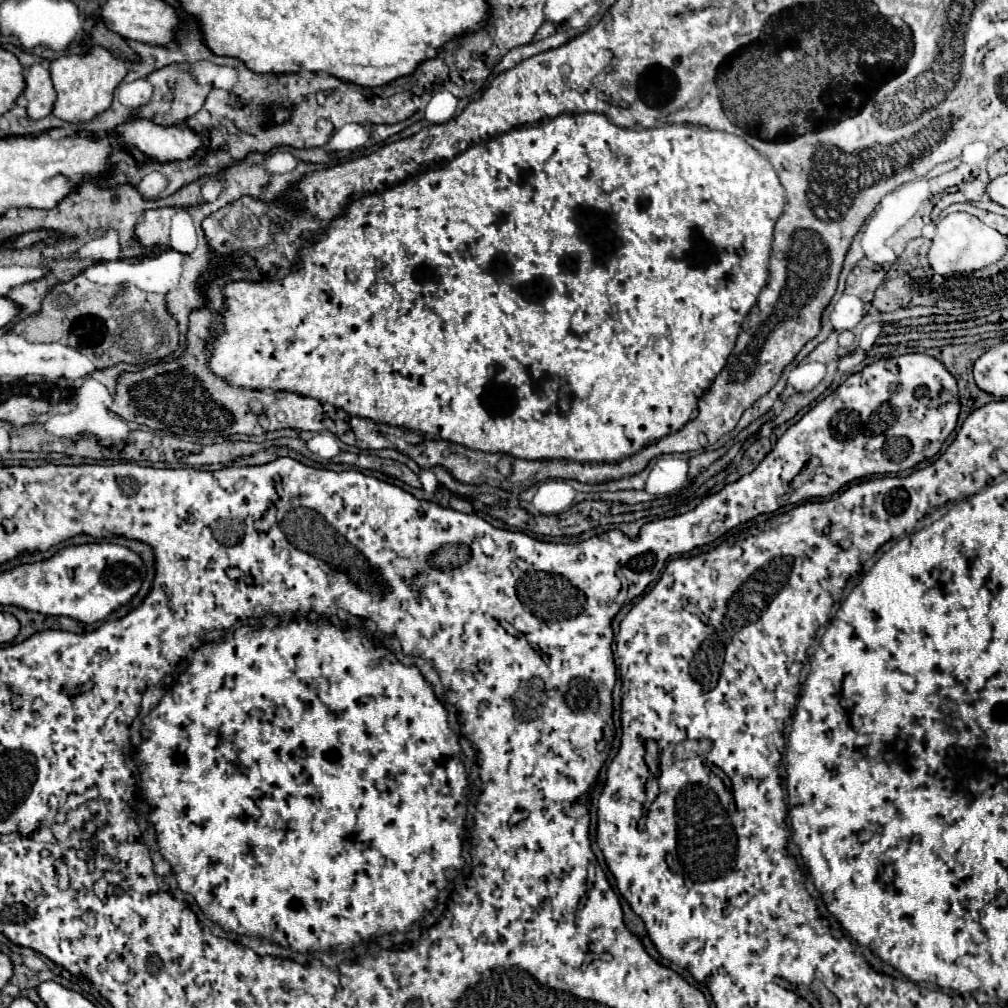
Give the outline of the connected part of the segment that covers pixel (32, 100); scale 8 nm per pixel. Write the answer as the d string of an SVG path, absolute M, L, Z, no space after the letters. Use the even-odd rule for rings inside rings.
M32 65L26 71L26 91L24 95L28 97L28 115L30 119L42 119L52 115L54 111L54 101L56 93L52 87L52 77L50 71L42 65Z

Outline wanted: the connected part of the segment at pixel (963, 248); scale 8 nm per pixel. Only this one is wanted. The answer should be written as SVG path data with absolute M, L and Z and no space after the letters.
M950 213L936 223L936 235L932 239L932 247L928 251L930 267L944 277L976 271L996 263L1006 253L1006 237L996 229L984 225L978 217L968 213Z

